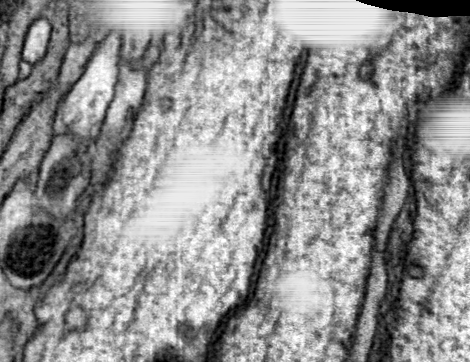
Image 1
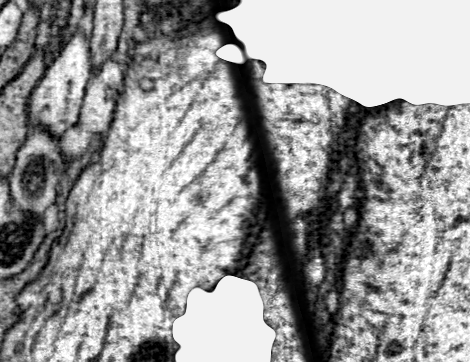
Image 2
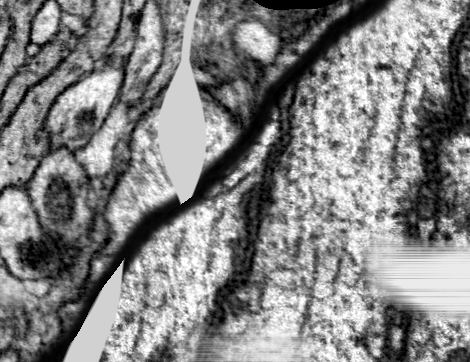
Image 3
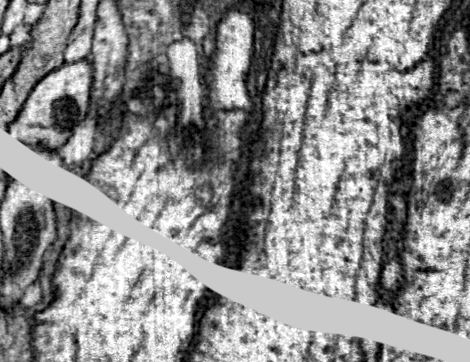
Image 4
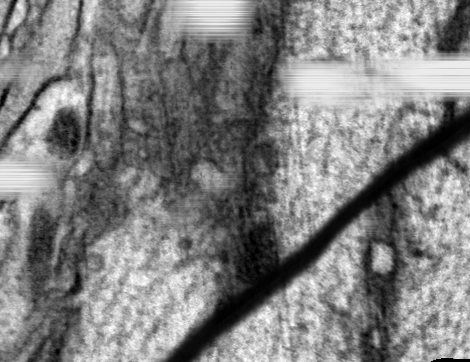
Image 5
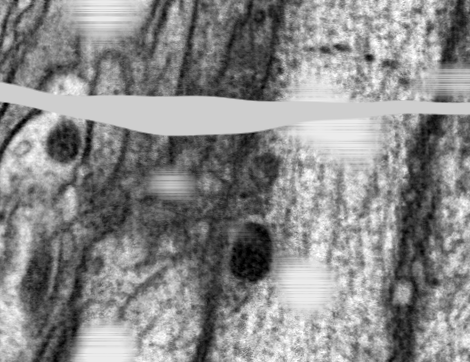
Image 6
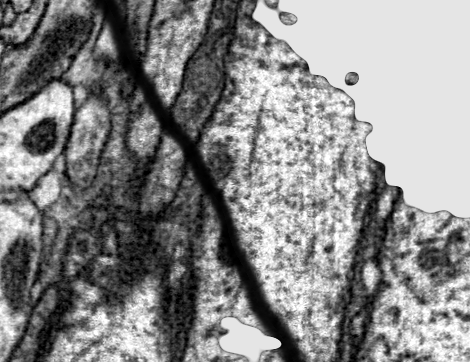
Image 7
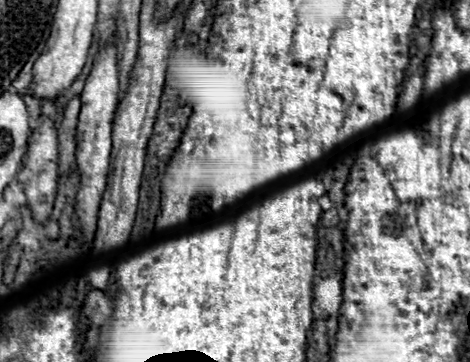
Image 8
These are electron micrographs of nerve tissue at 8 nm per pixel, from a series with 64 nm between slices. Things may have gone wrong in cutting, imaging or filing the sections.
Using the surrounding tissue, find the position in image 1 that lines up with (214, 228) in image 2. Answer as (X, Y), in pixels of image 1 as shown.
(233, 249)

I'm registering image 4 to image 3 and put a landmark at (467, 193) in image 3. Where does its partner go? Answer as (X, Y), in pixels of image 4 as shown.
(437, 158)

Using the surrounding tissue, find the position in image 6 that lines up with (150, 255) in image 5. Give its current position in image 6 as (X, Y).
(148, 250)

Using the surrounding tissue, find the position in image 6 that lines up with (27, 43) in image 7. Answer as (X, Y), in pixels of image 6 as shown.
(33, 38)

